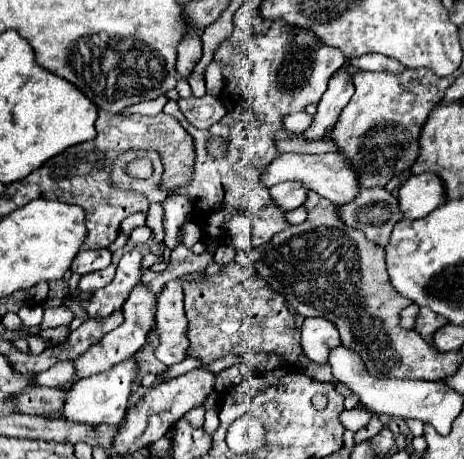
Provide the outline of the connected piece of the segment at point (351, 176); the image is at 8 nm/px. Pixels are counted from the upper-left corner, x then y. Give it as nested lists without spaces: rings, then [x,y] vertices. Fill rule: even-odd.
[[[283,153],[271,161],[263,175],[263,183],[273,187],[283,181],[301,181],[307,189],[319,193],[321,197],[329,199],[335,205],[345,205],[347,201],[355,199],[361,191],[359,177],[355,177],[355,169],[339,157],[339,153],[323,153],[323,155],[299,155],[299,153]]]

